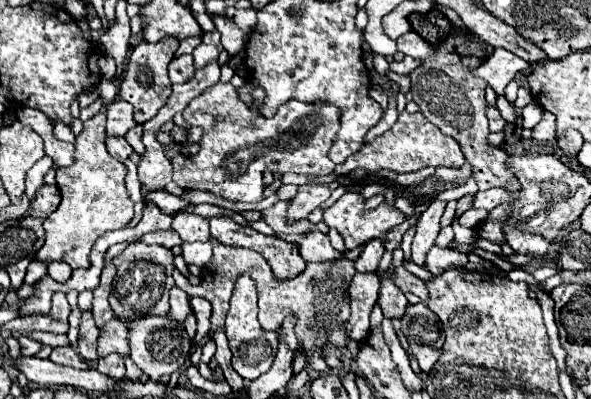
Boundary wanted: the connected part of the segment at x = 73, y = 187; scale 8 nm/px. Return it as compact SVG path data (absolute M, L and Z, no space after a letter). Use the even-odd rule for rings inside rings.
M100 110L96 116L84 122L84 130L76 136L76 162L68 168L56 170L56 182L60 188L62 202L54 214L44 220L46 242L36 254L38 262L66 262L70 268L88 268L90 250L94 242L110 232L126 226L134 216L134 202L128 196L124 176L128 168L112 158L106 150L106 112Z

